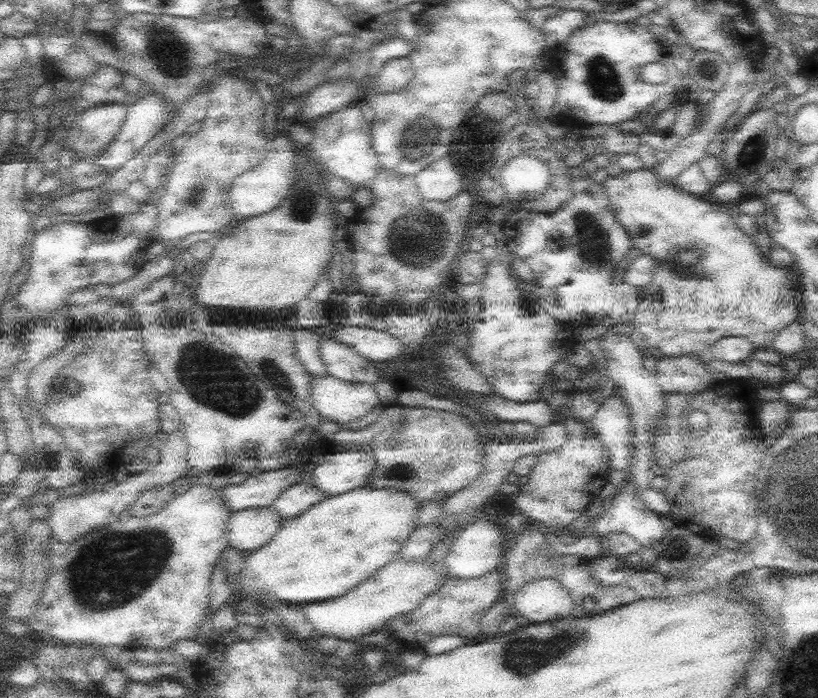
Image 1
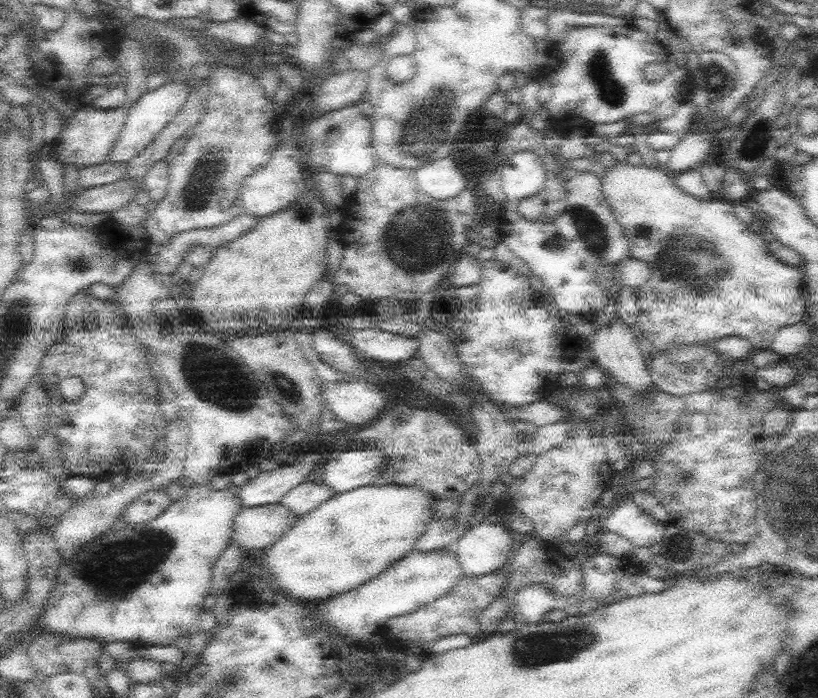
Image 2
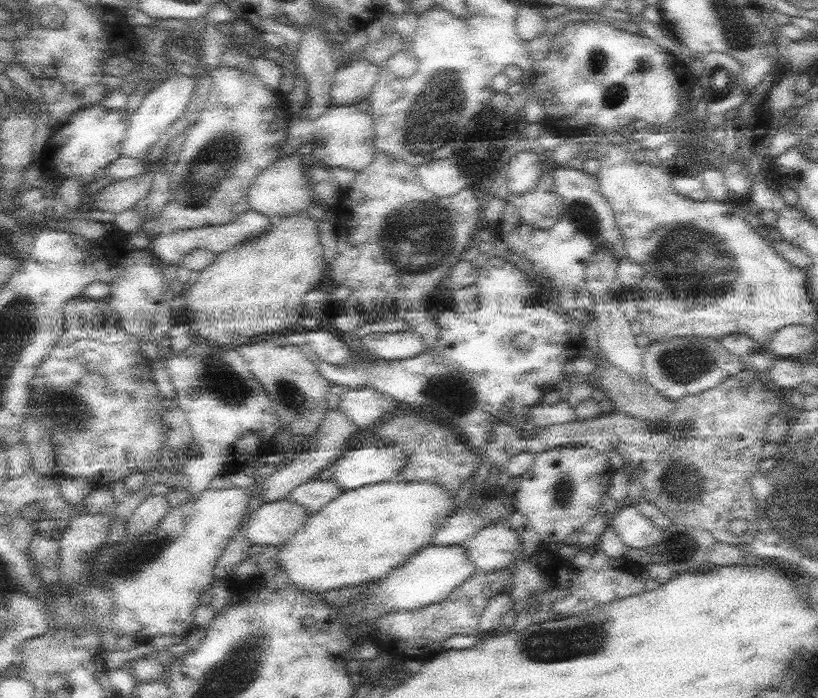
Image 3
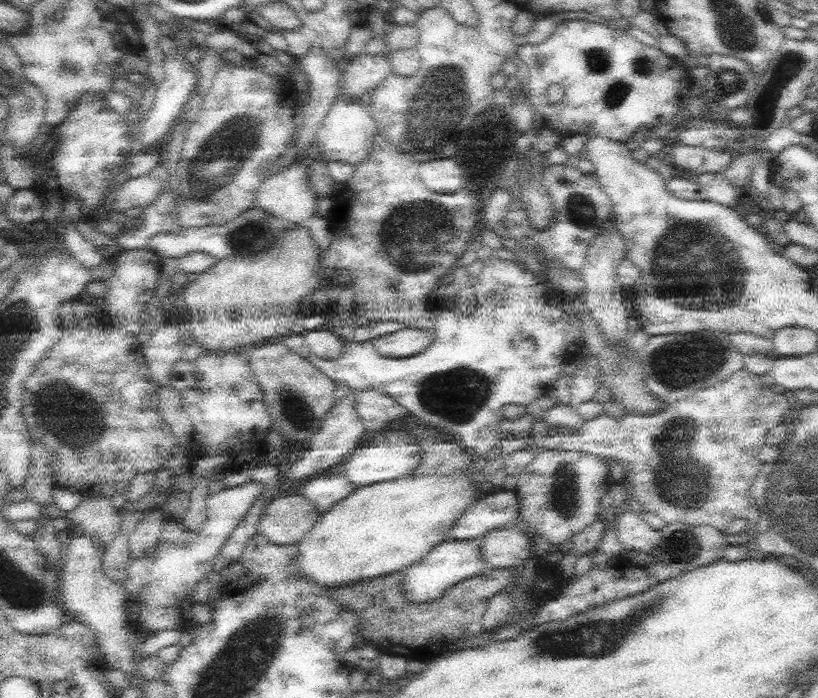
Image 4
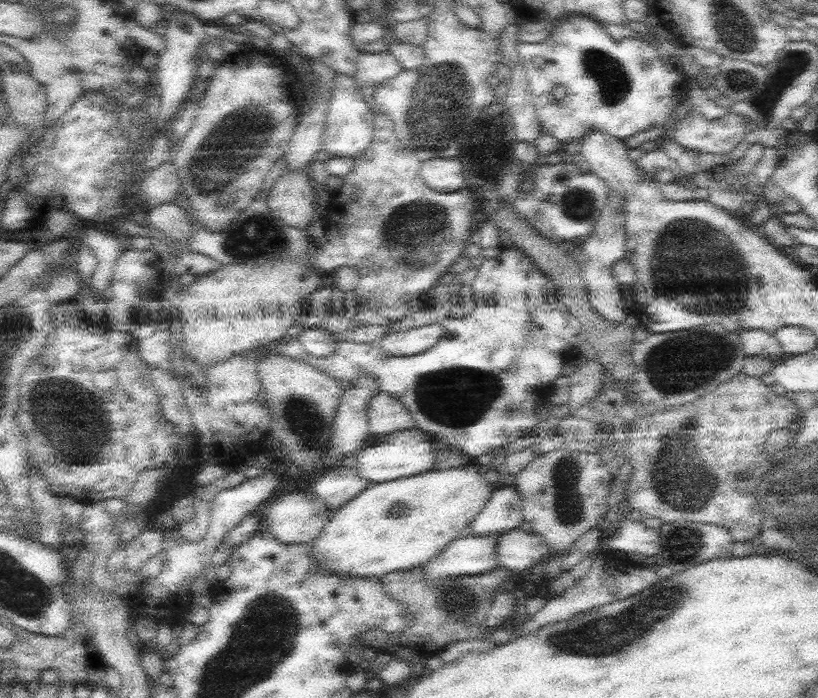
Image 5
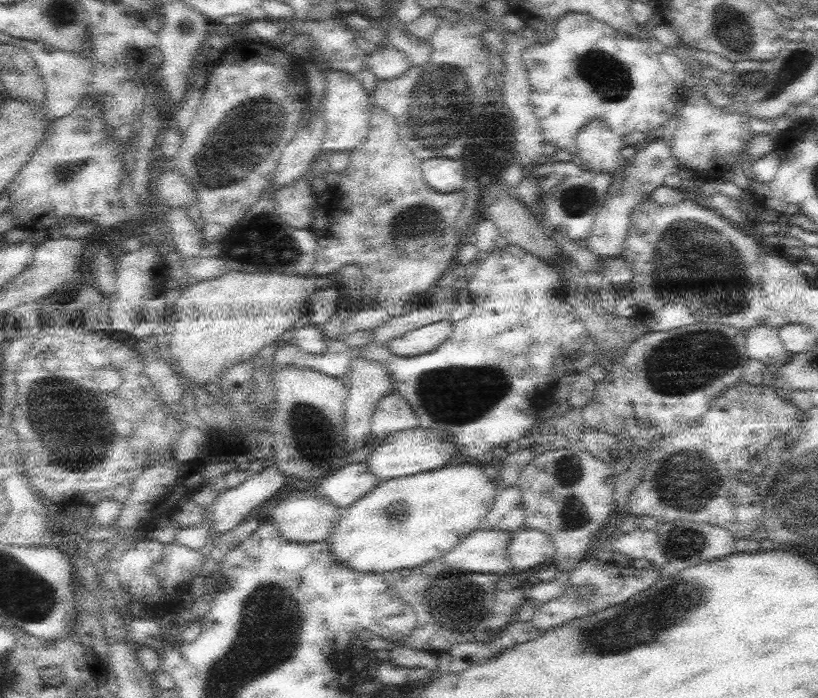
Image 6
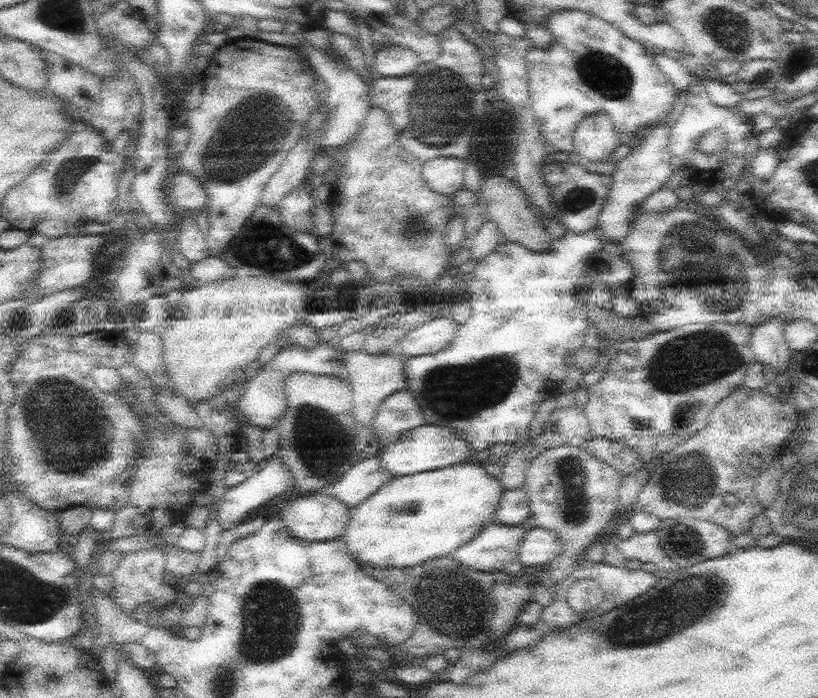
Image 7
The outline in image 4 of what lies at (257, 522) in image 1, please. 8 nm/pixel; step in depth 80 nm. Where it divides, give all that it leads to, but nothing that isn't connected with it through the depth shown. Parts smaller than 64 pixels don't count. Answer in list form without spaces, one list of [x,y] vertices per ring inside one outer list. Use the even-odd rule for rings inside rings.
[[[299,492],[290,496],[276,496],[260,514],[258,519],[257,533],[262,533],[266,538],[274,544],[291,545],[300,542],[310,529],[318,523],[318,519],[322,517],[323,512],[320,512],[314,501],[307,499]]]

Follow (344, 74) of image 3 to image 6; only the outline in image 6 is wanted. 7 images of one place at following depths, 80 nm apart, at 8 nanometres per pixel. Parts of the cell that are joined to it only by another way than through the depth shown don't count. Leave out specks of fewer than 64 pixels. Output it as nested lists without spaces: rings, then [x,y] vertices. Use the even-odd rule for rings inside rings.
[[[385,42],[381,48],[367,56],[365,68],[369,67],[379,80],[396,80],[412,67],[412,61],[404,52],[398,51],[390,42]]]

